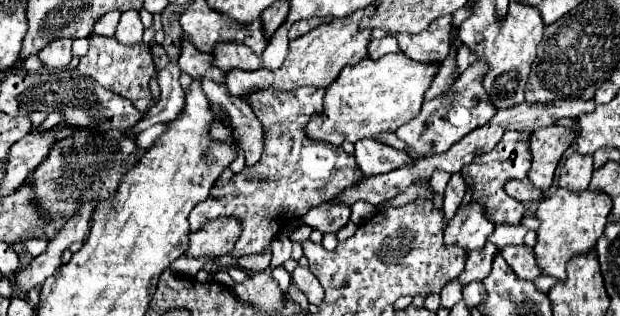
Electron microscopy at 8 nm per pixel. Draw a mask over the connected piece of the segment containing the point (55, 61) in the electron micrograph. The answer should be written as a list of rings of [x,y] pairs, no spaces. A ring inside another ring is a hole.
[[[71,38],[65,40],[55,40],[43,48],[43,52],[37,54],[43,66],[49,68],[67,68],[71,62]]]

